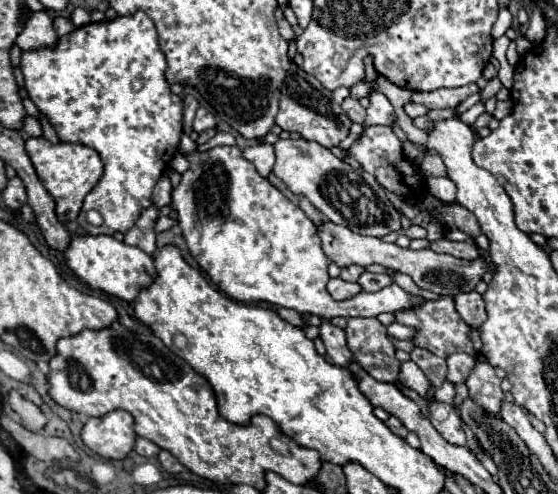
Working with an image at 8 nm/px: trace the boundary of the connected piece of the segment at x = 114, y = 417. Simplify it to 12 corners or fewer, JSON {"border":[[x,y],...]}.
{"border":[[125,410],[89,418],[87,448],[107,460],[135,446],[133,416]]}

